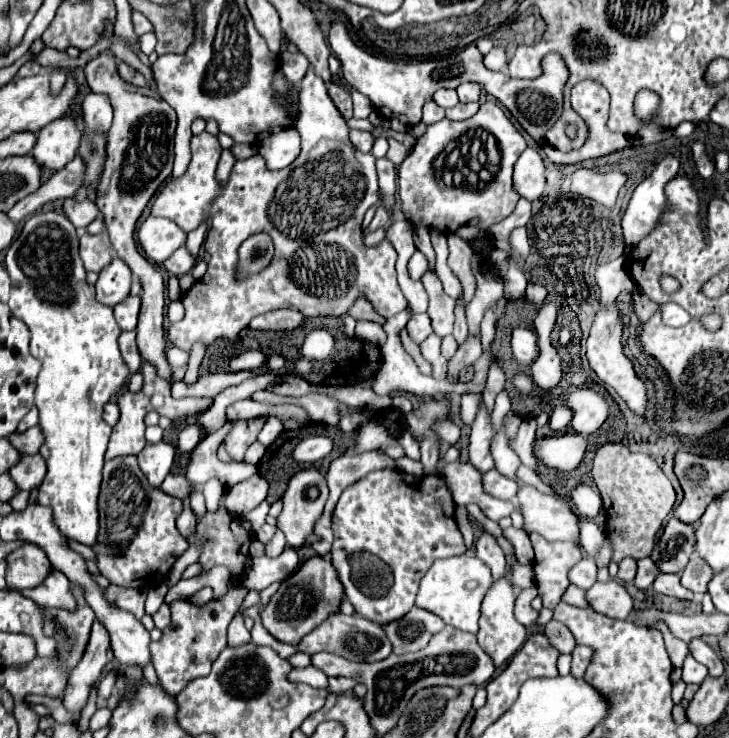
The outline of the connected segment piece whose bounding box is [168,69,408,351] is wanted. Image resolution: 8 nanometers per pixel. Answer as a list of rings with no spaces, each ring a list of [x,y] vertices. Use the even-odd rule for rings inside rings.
[[[308,69],[308,73],[304,75],[298,97],[300,97],[300,117],[296,119],[296,129],[302,137],[302,153],[298,155],[298,159],[290,167],[284,167],[280,171],[270,171],[264,165],[260,153],[248,159],[238,159],[230,171],[228,183],[224,185],[216,183],[216,191],[214,191],[216,197],[210,197],[202,203],[206,213],[206,223],[208,223],[204,249],[210,253],[208,269],[200,279],[204,287],[192,289],[194,291],[192,301],[182,301],[186,309],[184,319],[172,323],[168,329],[168,339],[184,351],[190,351],[194,341],[202,341],[210,345],[220,337],[232,339],[242,329],[248,327],[252,317],[274,309],[298,309],[304,317],[346,313],[356,321],[364,319],[364,321],[376,321],[384,325],[386,321],[384,317],[388,318],[408,307],[408,301],[404,299],[396,281],[396,269],[394,269],[396,249],[388,239],[385,239],[385,229],[379,228],[368,233],[364,239],[360,231],[364,213],[368,211],[368,207],[378,203],[378,177],[374,165],[376,157],[364,155],[364,165],[358,161],[356,149],[348,139],[348,131],[350,131],[348,123],[332,103],[324,79],[320,79],[312,69]],[[254,233],[268,233],[272,237],[274,259],[258,275],[248,275],[240,279],[236,275],[238,247]]]

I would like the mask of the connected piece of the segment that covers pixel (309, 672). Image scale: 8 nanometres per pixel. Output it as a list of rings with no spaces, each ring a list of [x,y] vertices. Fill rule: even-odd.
[[[314,666],[306,668],[294,668],[288,675],[288,679],[295,683],[309,683],[315,688],[321,688],[321,682],[327,682],[328,677]]]

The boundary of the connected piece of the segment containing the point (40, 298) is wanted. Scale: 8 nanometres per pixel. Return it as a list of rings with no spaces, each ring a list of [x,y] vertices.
[[[40,211],[32,215],[24,223],[18,237],[12,241],[10,249],[6,249],[4,265],[12,279],[8,307],[28,325],[32,333],[30,353],[42,363],[36,387],[36,407],[40,411],[40,427],[46,435],[40,455],[44,457],[48,471],[44,483],[38,489],[38,503],[52,509],[54,525],[62,535],[90,545],[96,543],[100,471],[112,431],[112,427],[102,419],[102,411],[110,397],[122,391],[130,375],[118,349],[120,327],[114,319],[112,307],[98,303],[94,297],[94,287],[86,283],[86,271],[78,255],[76,229],[62,213]]]

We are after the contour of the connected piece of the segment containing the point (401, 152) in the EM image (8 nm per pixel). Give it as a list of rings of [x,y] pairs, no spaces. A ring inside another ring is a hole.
[[[388,139],[388,143],[390,143],[390,149],[388,149],[388,159],[390,161],[394,161],[396,165],[400,165],[406,157],[408,157],[408,149],[402,145],[402,143],[398,143],[396,139]]]

